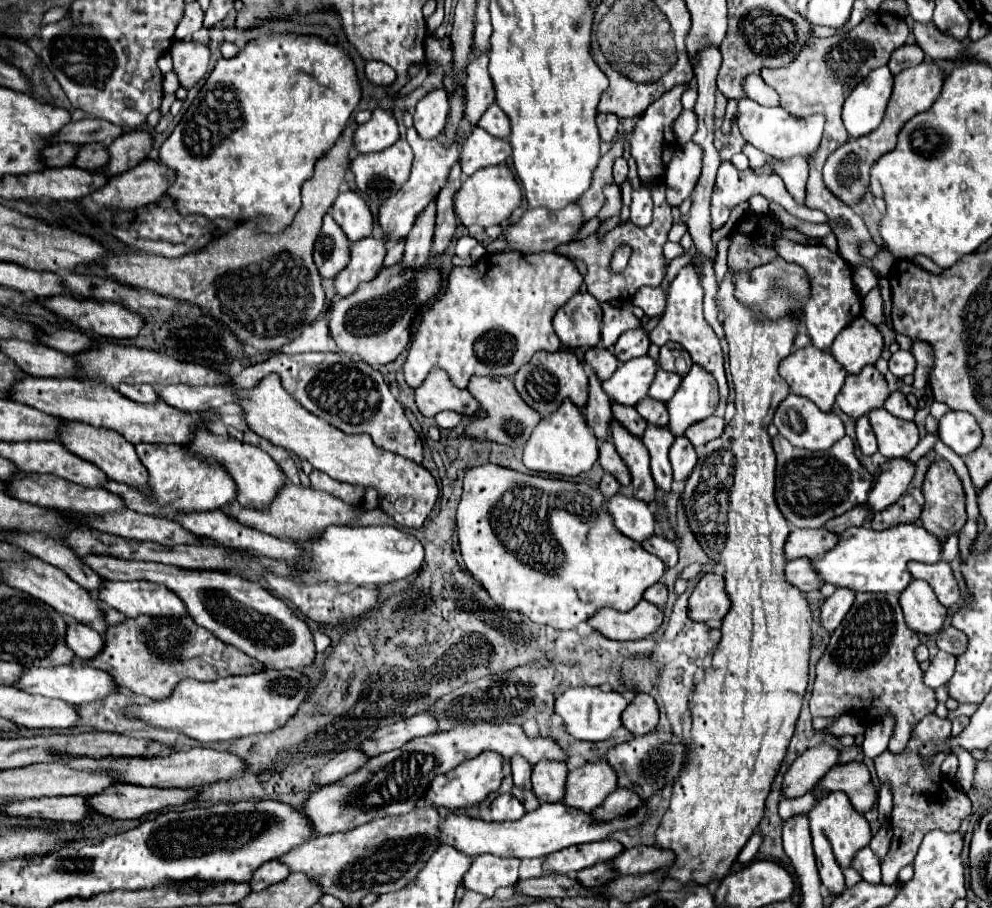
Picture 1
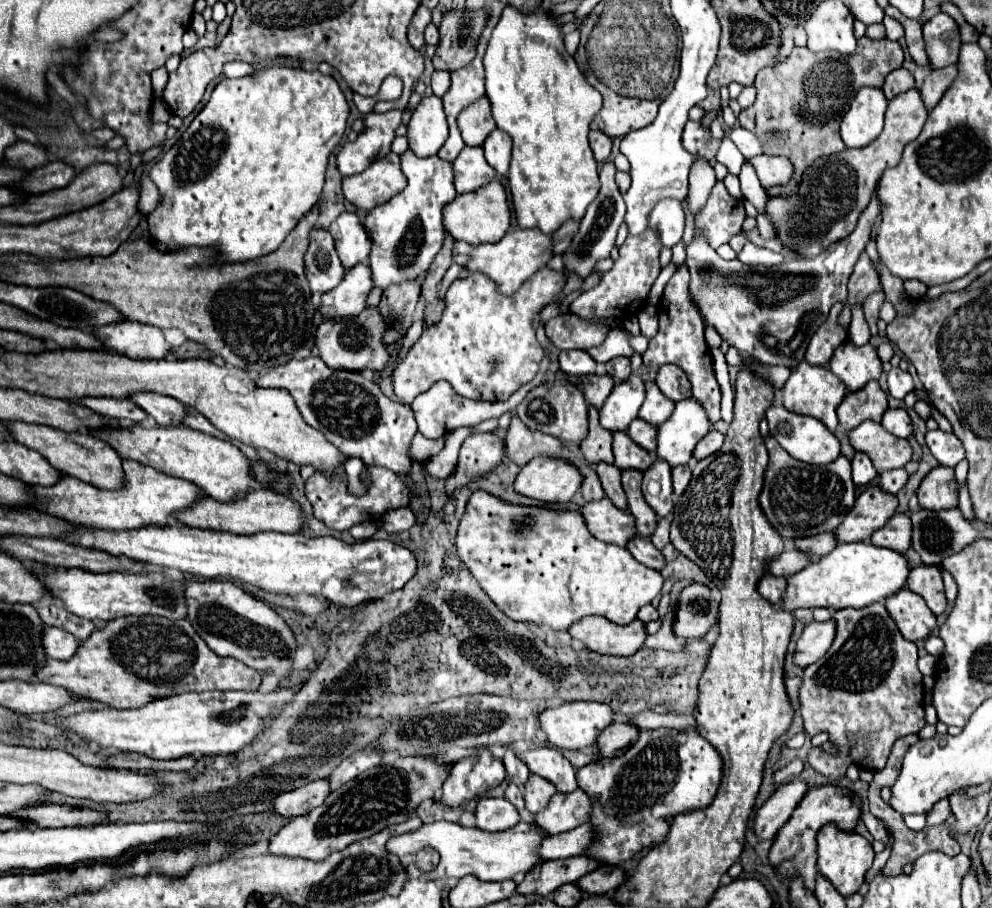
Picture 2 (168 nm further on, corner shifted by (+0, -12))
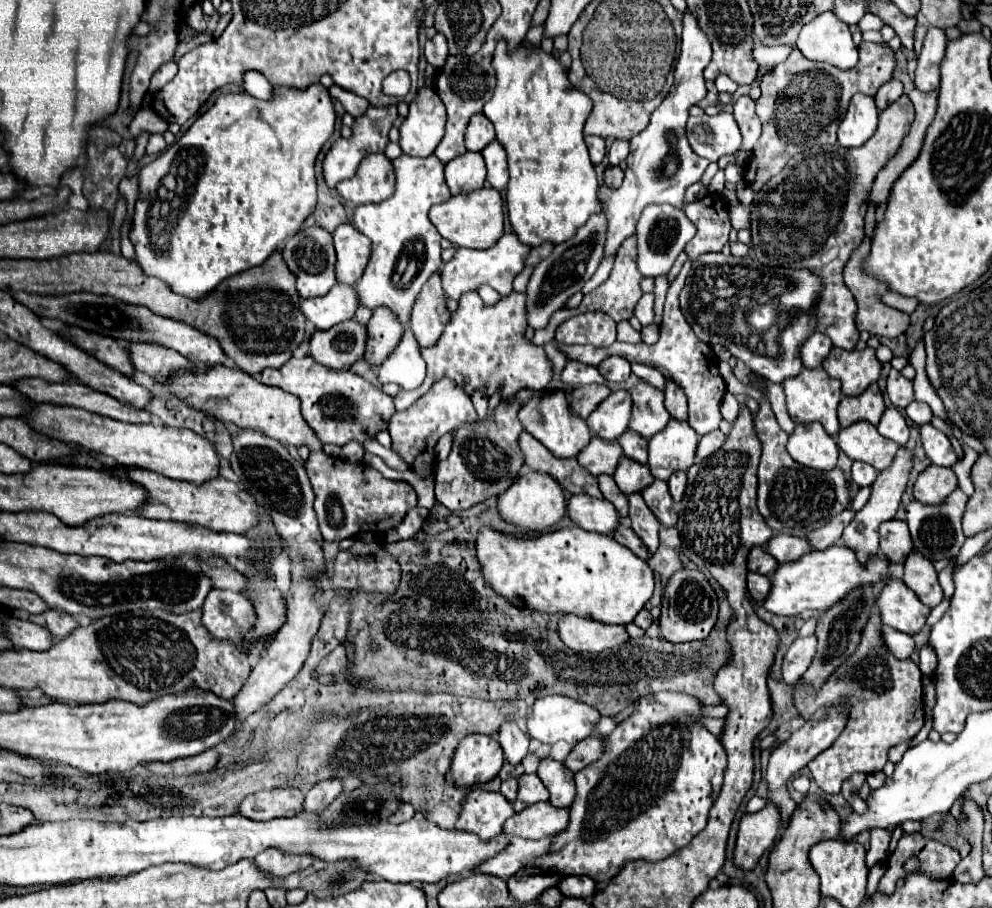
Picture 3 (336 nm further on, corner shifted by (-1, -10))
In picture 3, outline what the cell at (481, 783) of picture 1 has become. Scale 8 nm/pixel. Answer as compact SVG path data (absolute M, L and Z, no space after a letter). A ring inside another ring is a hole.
M471 734L455 750L451 780L461 788L485 784L499 774L501 766L503 750L499 742L485 734Z

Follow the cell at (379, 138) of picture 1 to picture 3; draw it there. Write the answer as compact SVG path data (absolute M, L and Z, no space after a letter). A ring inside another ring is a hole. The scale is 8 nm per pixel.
M387 106L387 108L369 108L363 116L359 116L353 124L353 136L349 140L339 138L331 150L327 152L325 160L323 160L323 176L329 188L335 188L341 180L347 180L355 174L355 170L359 168L359 162L373 152L383 152L387 142L389 142L389 130L393 126L393 122L397 120L397 108L395 106Z

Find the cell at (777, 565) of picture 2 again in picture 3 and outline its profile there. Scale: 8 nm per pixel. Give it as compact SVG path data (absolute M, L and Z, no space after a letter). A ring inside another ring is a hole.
M751 548L751 554L747 558L747 568L751 568L751 572L771 576L775 574L775 566L779 566L779 562L775 562L775 558L771 558L765 548Z

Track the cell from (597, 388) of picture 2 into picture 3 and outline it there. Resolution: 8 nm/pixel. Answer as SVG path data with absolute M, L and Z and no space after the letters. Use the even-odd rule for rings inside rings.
M581 386L571 392L571 408L581 418L589 418L589 414L611 394L611 390L603 386Z

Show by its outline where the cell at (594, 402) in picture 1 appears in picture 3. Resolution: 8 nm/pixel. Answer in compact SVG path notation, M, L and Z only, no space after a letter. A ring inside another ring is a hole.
M597 434L591 436L591 442L579 452L579 464L593 476L599 474L613 474L617 468L623 450L619 450L619 442L603 442Z

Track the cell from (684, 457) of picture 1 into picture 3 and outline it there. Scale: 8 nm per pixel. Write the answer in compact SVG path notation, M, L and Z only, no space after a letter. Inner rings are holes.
M675 472L675 474L671 474L667 484L669 484L669 492L671 492L673 500L679 502L683 492L685 492L685 486L687 486L687 474L685 472Z

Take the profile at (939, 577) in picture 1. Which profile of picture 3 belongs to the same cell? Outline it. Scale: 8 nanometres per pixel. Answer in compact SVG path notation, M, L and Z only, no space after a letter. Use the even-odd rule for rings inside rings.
M913 552L905 560L905 576L903 582L917 594L917 598L929 606L935 608L943 600L943 590L937 580L937 572L925 556L919 552Z

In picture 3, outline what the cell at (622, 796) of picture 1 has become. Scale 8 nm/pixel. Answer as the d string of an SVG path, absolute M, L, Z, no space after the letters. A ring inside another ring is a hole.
M555 834L541 838L541 840L527 840L527 838L513 836L509 848L503 850L501 854L497 854L495 858L483 862L483 866L479 866L479 870L483 874L495 874L495 876L507 880L517 870L535 862L535 858L539 858L539 854L547 854L547 846L551 846L551 838L555 838Z

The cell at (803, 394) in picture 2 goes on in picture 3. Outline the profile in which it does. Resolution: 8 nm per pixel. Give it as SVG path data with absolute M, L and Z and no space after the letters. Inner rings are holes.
M803 368L799 376L795 378L787 378L787 382L783 382L785 388L785 396L787 396L787 412L793 418L793 422L801 422L801 424L809 424L809 422L821 422L823 428L835 436L839 432L839 420L837 420L837 406L843 398L843 390L841 390L841 382L831 378L823 368Z

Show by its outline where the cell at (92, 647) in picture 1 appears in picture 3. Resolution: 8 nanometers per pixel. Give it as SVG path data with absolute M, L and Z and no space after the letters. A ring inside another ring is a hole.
M11 618L5 622L5 628L11 636L11 642L15 648L27 648L27 650L49 650L53 646L53 634L39 624L33 624L29 620Z

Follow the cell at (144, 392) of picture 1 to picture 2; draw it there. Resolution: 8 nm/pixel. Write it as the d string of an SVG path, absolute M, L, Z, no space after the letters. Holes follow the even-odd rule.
M82 398L78 400L80 406L90 408L96 414L102 414L104 418L114 418L114 420L130 420L130 422L142 422L146 418L146 412L142 412L134 402L126 398Z

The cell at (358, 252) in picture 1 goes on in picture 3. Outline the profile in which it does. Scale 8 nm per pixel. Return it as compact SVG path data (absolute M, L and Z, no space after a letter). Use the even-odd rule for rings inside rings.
M337 282L325 296L307 298L301 302L301 310L311 324L319 330L327 330L339 322L353 320L359 308L359 298L353 286L343 286Z

